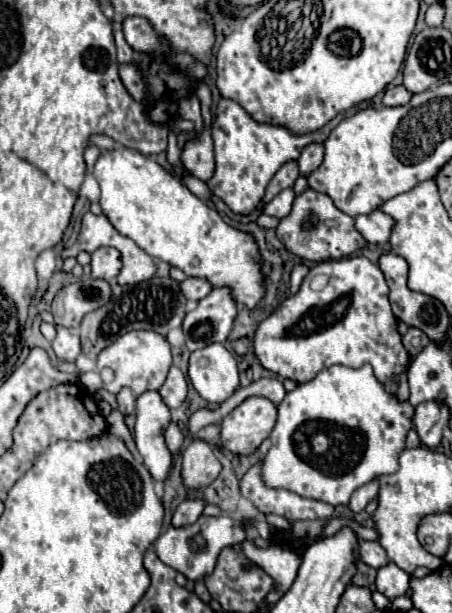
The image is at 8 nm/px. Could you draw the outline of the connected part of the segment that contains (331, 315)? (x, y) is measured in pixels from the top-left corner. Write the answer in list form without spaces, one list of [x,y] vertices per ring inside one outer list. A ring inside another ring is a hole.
[[[352,256],[342,260],[326,260],[318,262],[310,268],[308,276],[304,278],[300,290],[288,296],[268,318],[264,318],[256,332],[254,332],[254,356],[258,358],[260,366],[268,372],[280,374],[282,378],[290,378],[296,384],[310,382],[316,374],[328,366],[344,364],[352,368],[360,368],[362,364],[370,362],[374,366],[374,374],[378,382],[384,386],[394,382],[400,374],[408,372],[410,354],[402,344],[402,334],[398,332],[398,320],[392,314],[390,300],[388,300],[388,284],[382,270],[372,264],[364,256]],[[318,274],[326,274],[328,282],[324,288],[314,288],[314,278]]]

